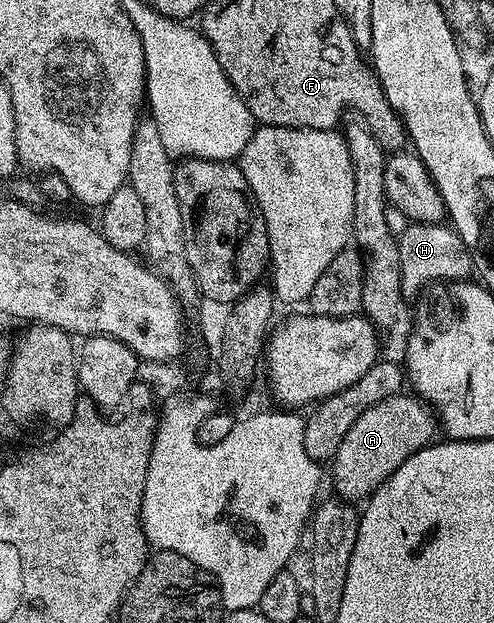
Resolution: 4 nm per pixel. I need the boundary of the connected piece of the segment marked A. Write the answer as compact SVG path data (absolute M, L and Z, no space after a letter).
M400 393L377 401L373 409L365 409L365 413L353 421L330 464L335 478L334 494L346 501L366 500L398 467L409 461L413 452L432 442L436 438L435 431L437 435L437 416L426 399L414 393Z

